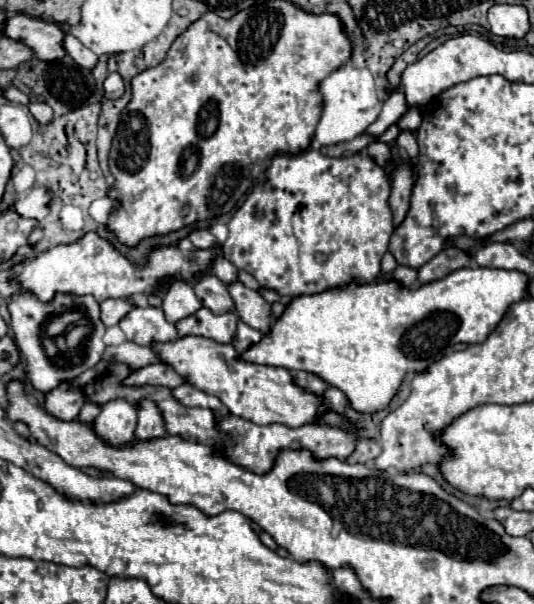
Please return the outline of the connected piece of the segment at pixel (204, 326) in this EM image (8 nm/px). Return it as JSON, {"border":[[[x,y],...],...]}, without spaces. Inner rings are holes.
{"border":[[[199,308],[199,312],[177,320],[175,328],[179,336],[203,336],[211,338],[221,344],[229,344],[235,336],[237,330],[237,314],[235,312],[225,312],[225,314],[215,314],[209,308]]]}

